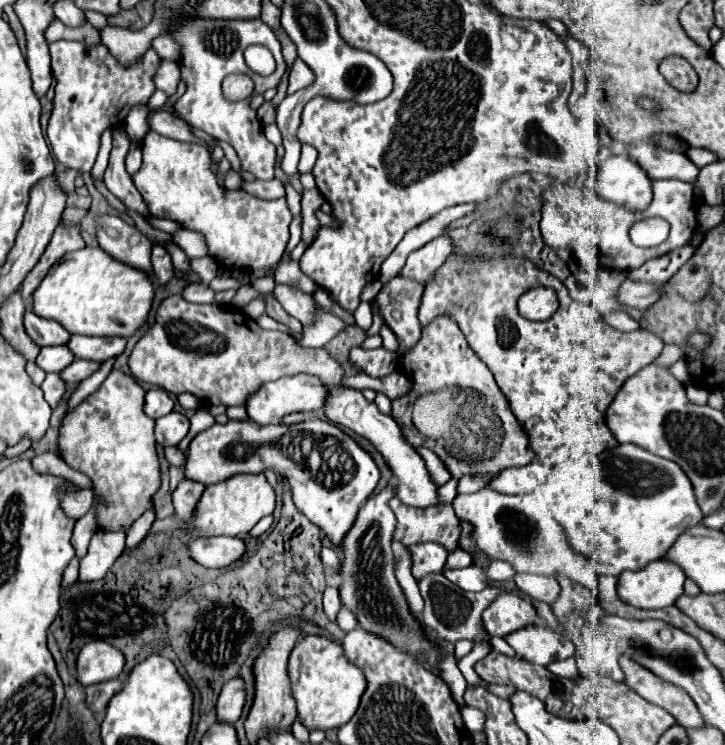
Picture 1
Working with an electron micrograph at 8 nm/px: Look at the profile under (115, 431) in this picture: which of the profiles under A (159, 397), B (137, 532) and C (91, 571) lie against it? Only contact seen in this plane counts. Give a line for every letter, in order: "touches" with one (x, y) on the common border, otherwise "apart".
A: touches (143, 409)
B: touches (139, 517)
C: touches (113, 529)

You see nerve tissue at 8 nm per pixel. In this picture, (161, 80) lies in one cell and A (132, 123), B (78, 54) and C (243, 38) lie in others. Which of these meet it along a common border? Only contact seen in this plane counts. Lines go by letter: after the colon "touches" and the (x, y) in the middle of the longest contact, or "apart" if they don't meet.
A: apart
B: touches (155, 75)
C: touches (179, 70)

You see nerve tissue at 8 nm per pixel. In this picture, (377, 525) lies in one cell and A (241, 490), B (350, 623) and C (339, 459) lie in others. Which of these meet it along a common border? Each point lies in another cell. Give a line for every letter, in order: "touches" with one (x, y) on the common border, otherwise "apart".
A: apart
B: touches (352, 613)
C: touches (352, 524)

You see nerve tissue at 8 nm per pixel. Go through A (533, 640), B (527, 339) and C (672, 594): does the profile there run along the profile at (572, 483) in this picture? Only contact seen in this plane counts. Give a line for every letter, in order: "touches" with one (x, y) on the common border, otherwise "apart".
A: apart
B: touches (571, 464)
C: touches (640, 568)

